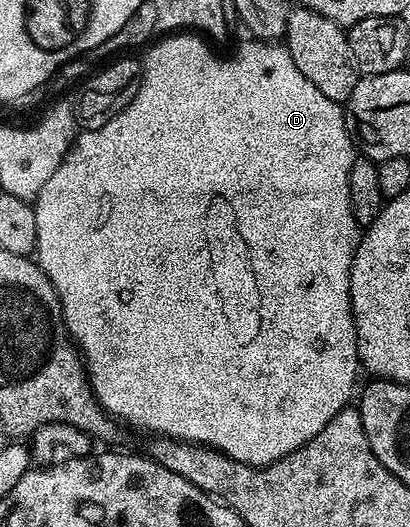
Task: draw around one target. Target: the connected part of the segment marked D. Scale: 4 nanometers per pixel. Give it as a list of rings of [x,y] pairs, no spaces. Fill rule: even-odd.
[[[171,33],[160,39],[163,39],[160,43],[152,42],[146,48],[147,56],[142,56],[143,80],[139,83],[133,101],[129,101],[129,105],[125,105],[125,109],[121,109],[117,117],[105,121],[101,129],[80,130],[61,165],[57,165],[57,173],[53,173],[49,181],[45,181],[45,189],[41,189],[41,193],[33,200],[37,217],[37,245],[34,258],[57,293],[61,320],[63,319],[64,325],[67,326],[66,334],[73,340],[85,364],[87,381],[91,385],[92,393],[95,394],[95,400],[108,415],[119,421],[124,419],[131,427],[152,431],[155,437],[211,447],[223,455],[228,455],[233,461],[241,461],[250,467],[268,467],[271,463],[281,461],[289,453],[301,449],[301,445],[313,441],[313,437],[317,437],[317,433],[321,433],[321,429],[325,429],[325,425],[329,425],[329,421],[333,421],[333,417],[337,417],[337,413],[341,413],[356,394],[355,378],[361,375],[361,364],[355,336],[355,322],[351,316],[351,266],[359,244],[361,228],[351,212],[349,169],[353,169],[357,148],[347,131],[344,108],[329,97],[325,97],[325,93],[321,93],[321,89],[317,89],[317,85],[313,85],[313,81],[309,81],[309,77],[305,77],[305,73],[301,73],[297,65],[293,65],[293,57],[287,52],[286,46],[275,41],[250,41],[251,43],[241,44],[228,59],[222,59],[221,56],[214,55],[202,43],[204,40],[195,33]]]

